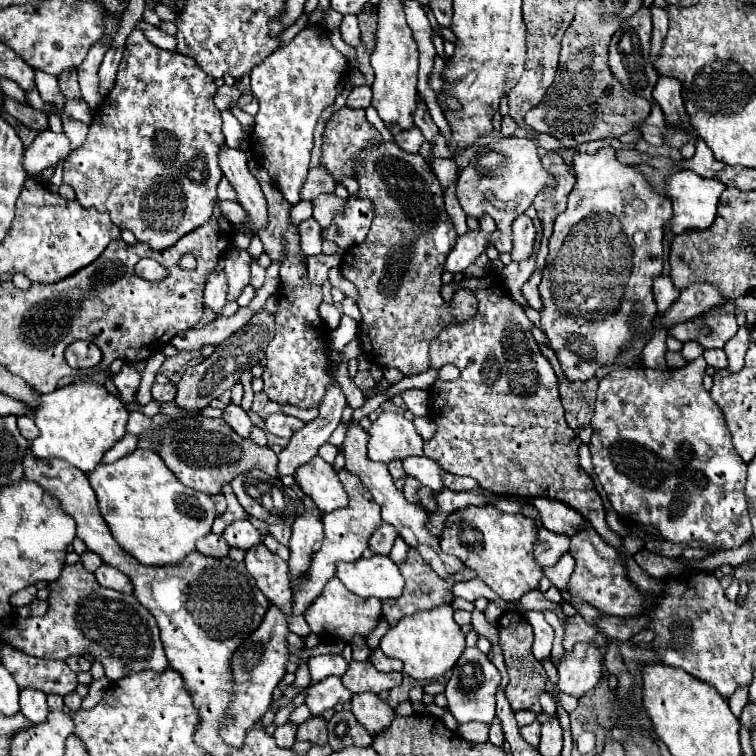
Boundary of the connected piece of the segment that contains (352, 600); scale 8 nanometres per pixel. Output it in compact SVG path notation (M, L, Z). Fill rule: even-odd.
M332 578L324 586L322 594L308 606L308 610L304 612L304 618L316 636L340 638L344 642L350 642L354 634L368 636L376 628L380 614L382 614L382 602L378 598L360 598L352 594L338 578Z

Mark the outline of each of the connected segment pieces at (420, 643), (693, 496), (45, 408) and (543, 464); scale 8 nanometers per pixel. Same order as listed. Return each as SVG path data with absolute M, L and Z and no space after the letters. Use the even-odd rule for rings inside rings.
M436 606L432 610L420 610L412 616L404 616L398 620L394 628L386 632L380 642L384 654L398 658L404 662L404 672L414 680L436 680L444 672L448 672L456 660L460 658L462 650L466 648L464 634L460 626L452 618L452 606Z
M700 356L676 370L624 368L612 370L600 380L592 414L590 454L598 480L612 508L633 522L652 526L668 542L706 542L720 550L738 548L752 538L750 516L744 498L746 464L734 452L730 430L710 392L702 388L706 360Z
M72 382L72 384L68 384L68 386L64 386L64 388L58 388L58 390L54 390L54 392L50 392L50 394L41 394L34 390L36 394L38 394L39 400L42 400L42 404L40 404L40 408L36 410L36 414L34 414L34 422L36 422L36 426L40 428L40 436L30 444L30 450L38 456L38 458L62 458L62 460L66 460L66 462L70 462L72 466L76 466L76 468L80 468L82 472L92 472L98 464L100 464L100 460L102 460L102 456L104 456L104 452L106 450L110 450L124 434L126 434L126 422L128 422L128 410L126 410L126 406L124 406L124 402L118 398L118 396L114 396L114 394L110 394L102 384L96 384L96 382Z
M488 270L482 278L464 278L460 282L444 284L440 294L450 300L458 288L470 288L478 298L478 314L464 326L452 326L440 332L430 344L430 368L440 370L446 364L454 364L460 370L460 378L454 382L436 380L432 386L434 422L438 426L432 440L424 442L424 454L436 460L446 472L458 476L470 476L480 488L492 490L500 496L534 498L544 496L568 504L580 512L594 530L618 552L622 552L622 538L612 532L604 520L604 508L590 476L578 464L578 446L582 444L576 432L566 424L564 408L558 392L558 378L552 364L540 352L540 346L532 338L532 322L520 304L516 304L504 288L502 276Z

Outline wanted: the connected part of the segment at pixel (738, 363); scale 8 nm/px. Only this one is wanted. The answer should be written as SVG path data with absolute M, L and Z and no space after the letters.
M745 326L739 327L735 336L733 336L726 346L724 346L724 352L728 356L728 370L730 372L738 372L742 368L742 362L744 362L744 355L748 350L748 344L750 344L750 331Z

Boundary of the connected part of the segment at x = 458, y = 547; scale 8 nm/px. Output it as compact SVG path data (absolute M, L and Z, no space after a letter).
M488 506L466 508L454 512L454 516L448 516L440 538L440 548L446 554L460 558L506 602L518 602L526 592L536 590L540 578L544 576L542 566L534 560L536 540L538 528L532 518L526 518L524 514L506 514L494 506Z

